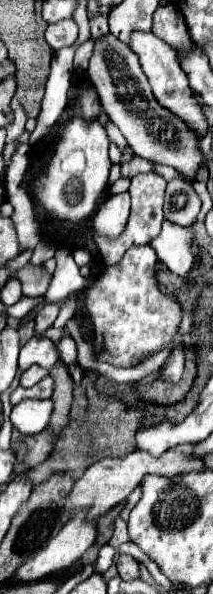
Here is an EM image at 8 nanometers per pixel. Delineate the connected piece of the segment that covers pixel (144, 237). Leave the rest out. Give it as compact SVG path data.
M140 173L132 177L132 185L130 185L130 195L132 195L132 211L130 211L130 219L128 225L124 229L124 233L116 239L116 241L108 241L104 237L98 237L94 233L94 241L100 249L100 255L104 259L106 265L114 265L122 259L122 255L134 247L134 245L146 245L150 243L158 231L162 229L162 203L164 203L164 189L166 189L166 181L158 175L158 173Z

